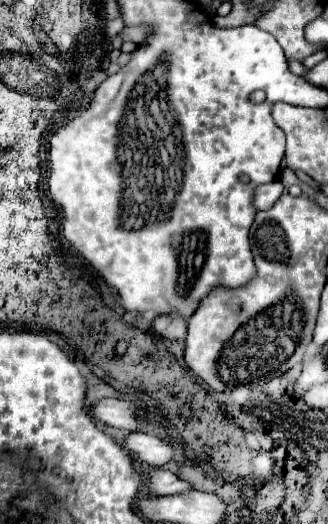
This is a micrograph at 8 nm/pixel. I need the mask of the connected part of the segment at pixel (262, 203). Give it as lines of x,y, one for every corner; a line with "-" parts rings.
274,180
274,182
268,182
268,184
260,184
258,188
254,188
254,208
256,210
268,210
274,206
274,202
282,196
284,192
284,186
280,180

